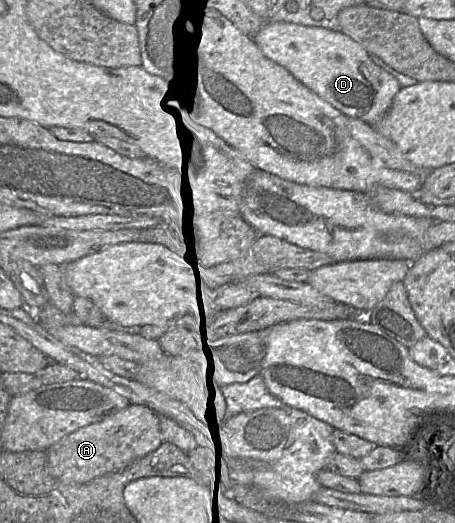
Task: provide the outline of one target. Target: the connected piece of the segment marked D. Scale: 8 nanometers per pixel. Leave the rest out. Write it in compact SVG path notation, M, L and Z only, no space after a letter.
M287 22L264 25L252 38L271 61L284 67L298 81L348 118L375 126L390 109L401 86L376 65L370 53L341 31Z

